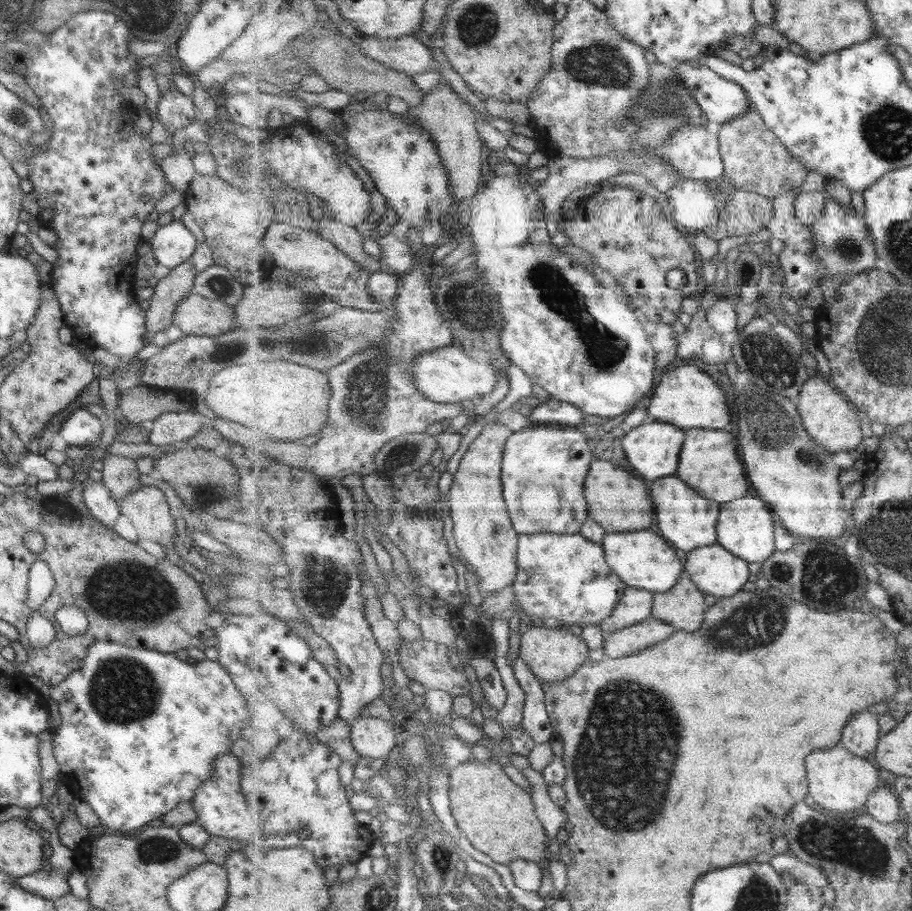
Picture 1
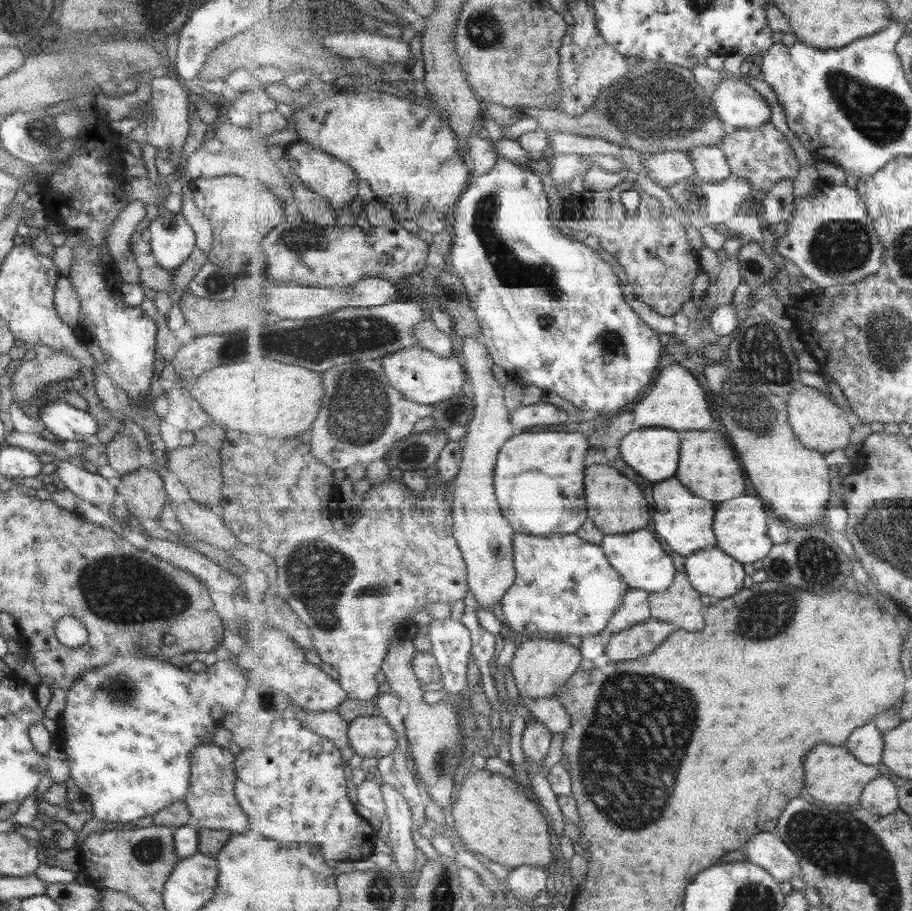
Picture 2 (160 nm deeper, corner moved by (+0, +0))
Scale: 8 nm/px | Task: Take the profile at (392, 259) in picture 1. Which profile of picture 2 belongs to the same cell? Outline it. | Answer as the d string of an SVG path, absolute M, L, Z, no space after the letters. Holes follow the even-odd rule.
M399 220L393 224L375 225L369 230L359 226L321 227L311 222L283 222L265 238L262 247L268 256L268 277L279 283L294 283L344 291L365 277L384 278L396 282L425 270L430 244L418 233L403 228Z

